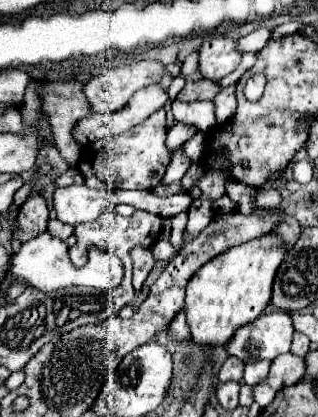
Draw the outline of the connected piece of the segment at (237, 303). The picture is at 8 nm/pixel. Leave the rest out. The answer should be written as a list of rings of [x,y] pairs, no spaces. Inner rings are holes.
[[[263,234],[255,240],[217,254],[215,258],[211,258],[211,262],[205,262],[199,272],[193,274],[193,278],[187,282],[185,310],[193,344],[203,348],[225,346],[225,342],[239,326],[263,314],[271,300],[273,278],[279,264],[283,262],[283,256],[283,238],[275,234]]]

